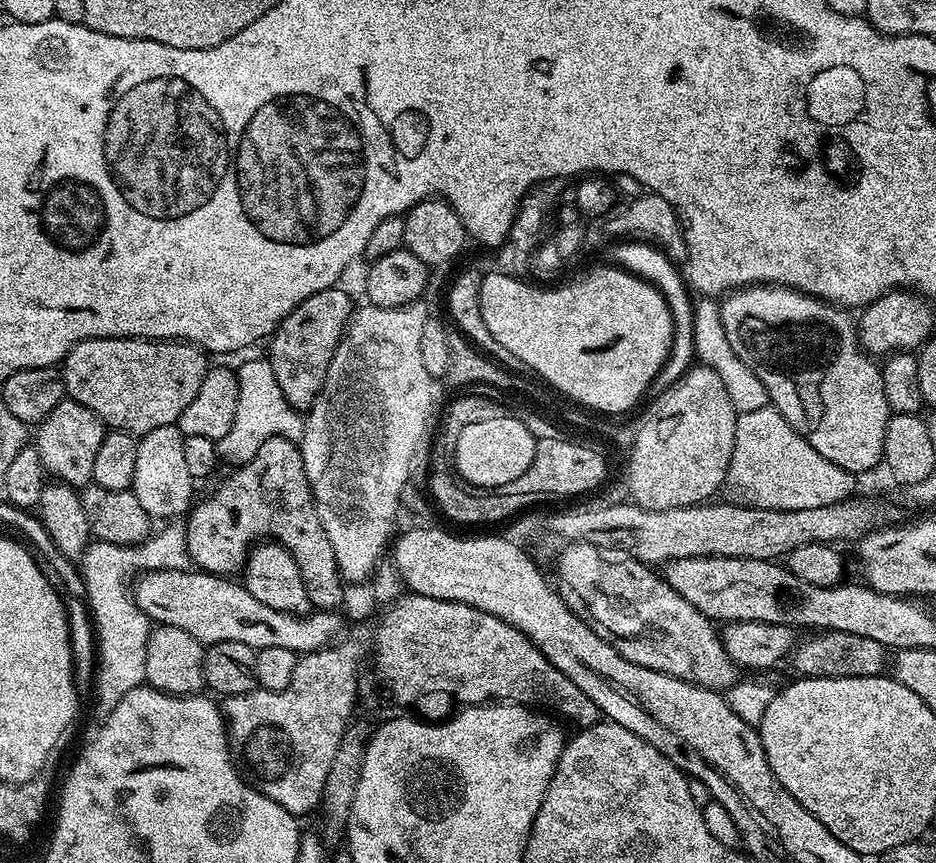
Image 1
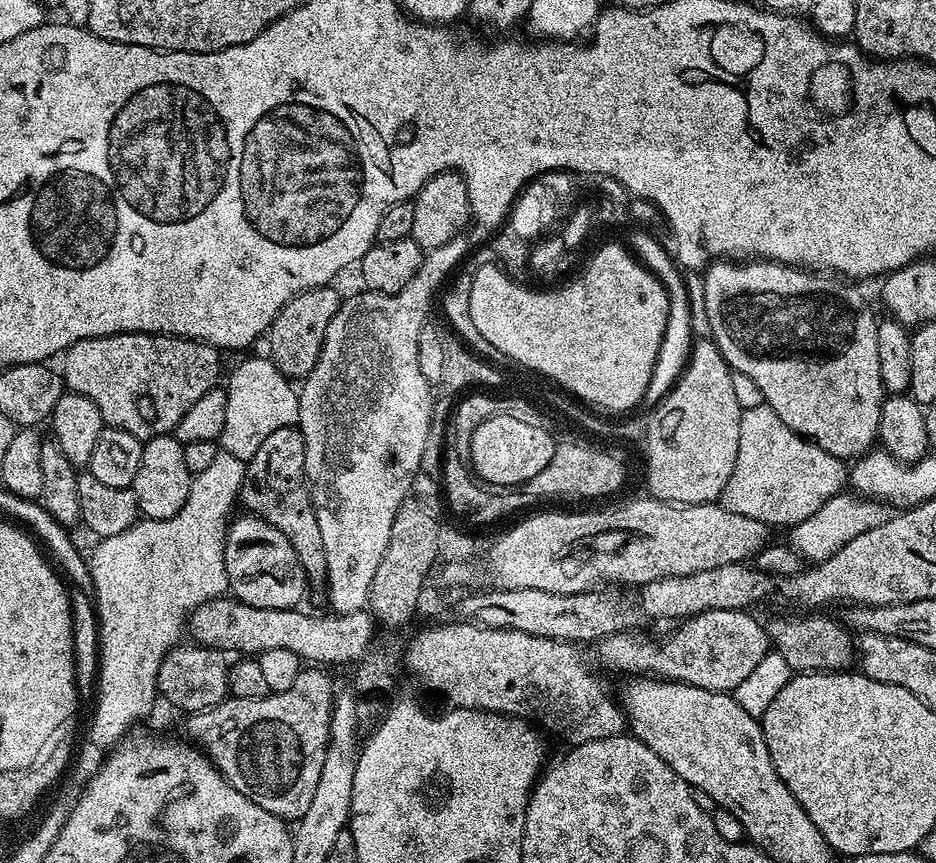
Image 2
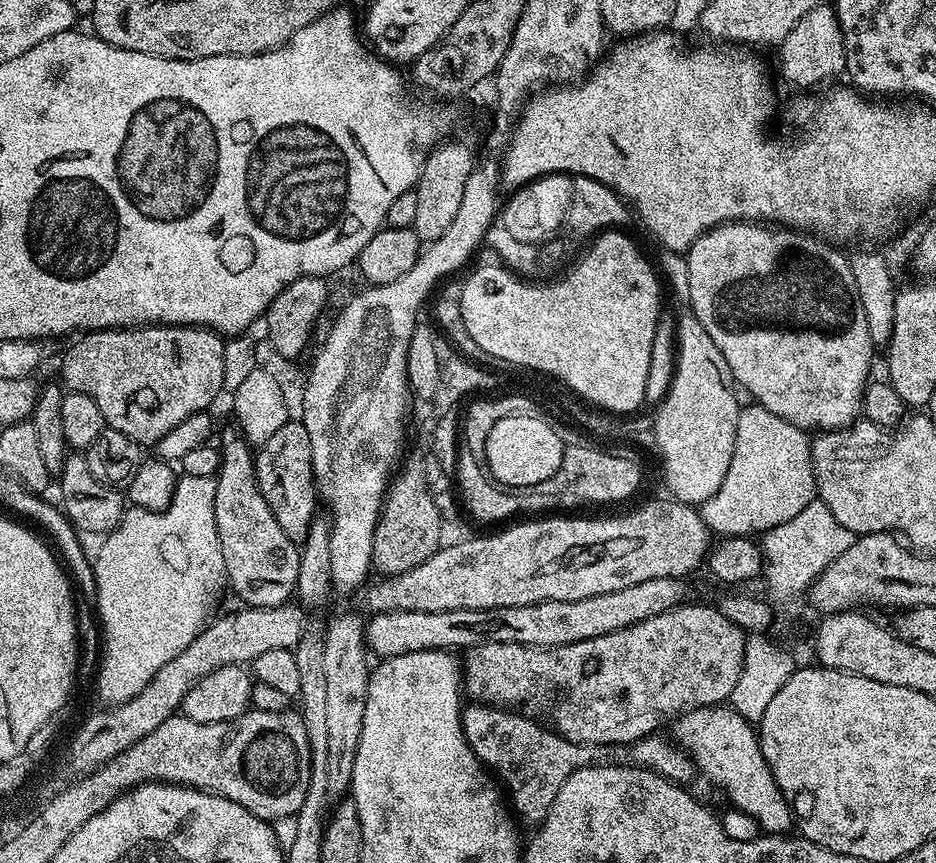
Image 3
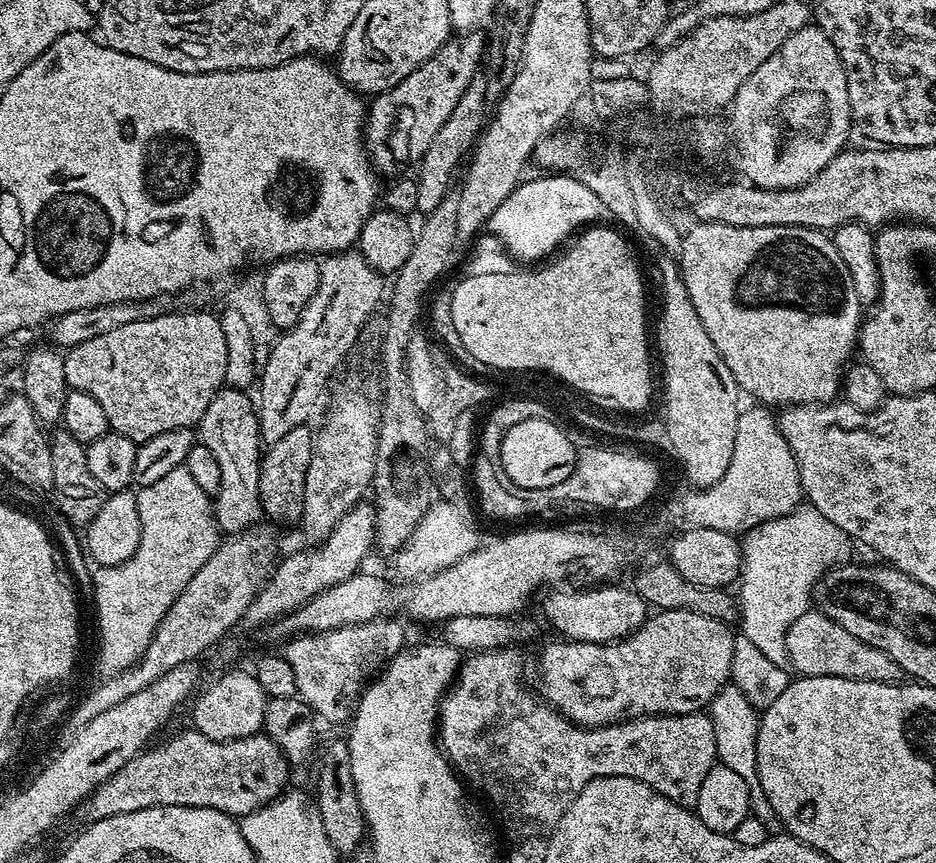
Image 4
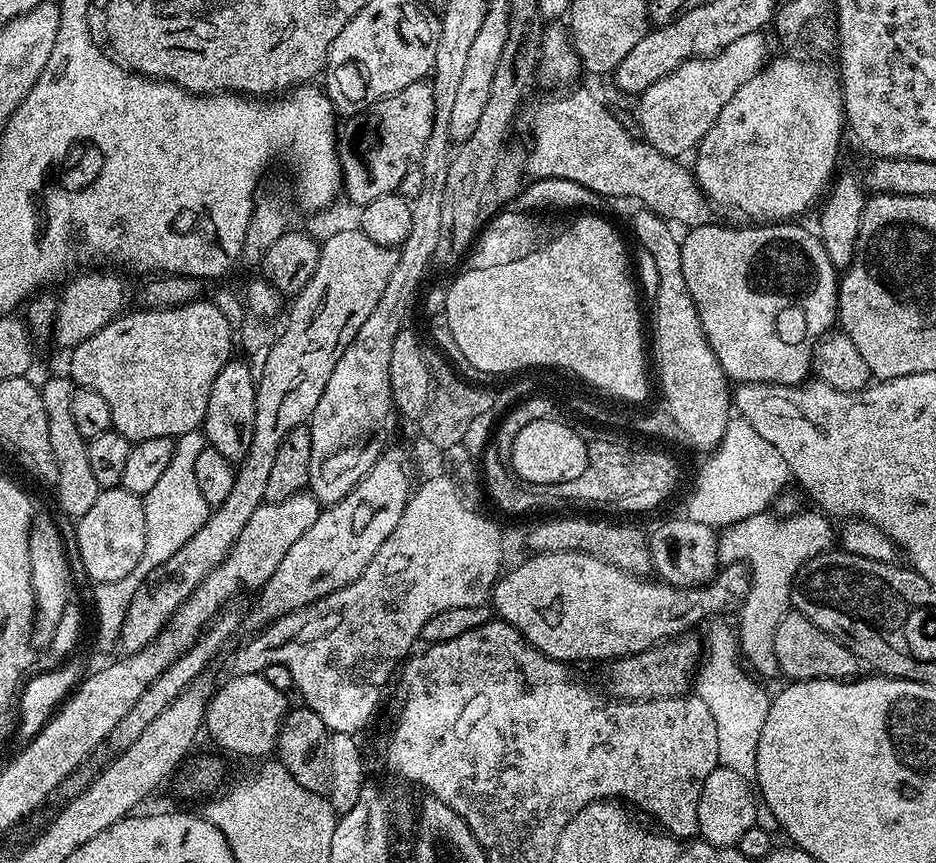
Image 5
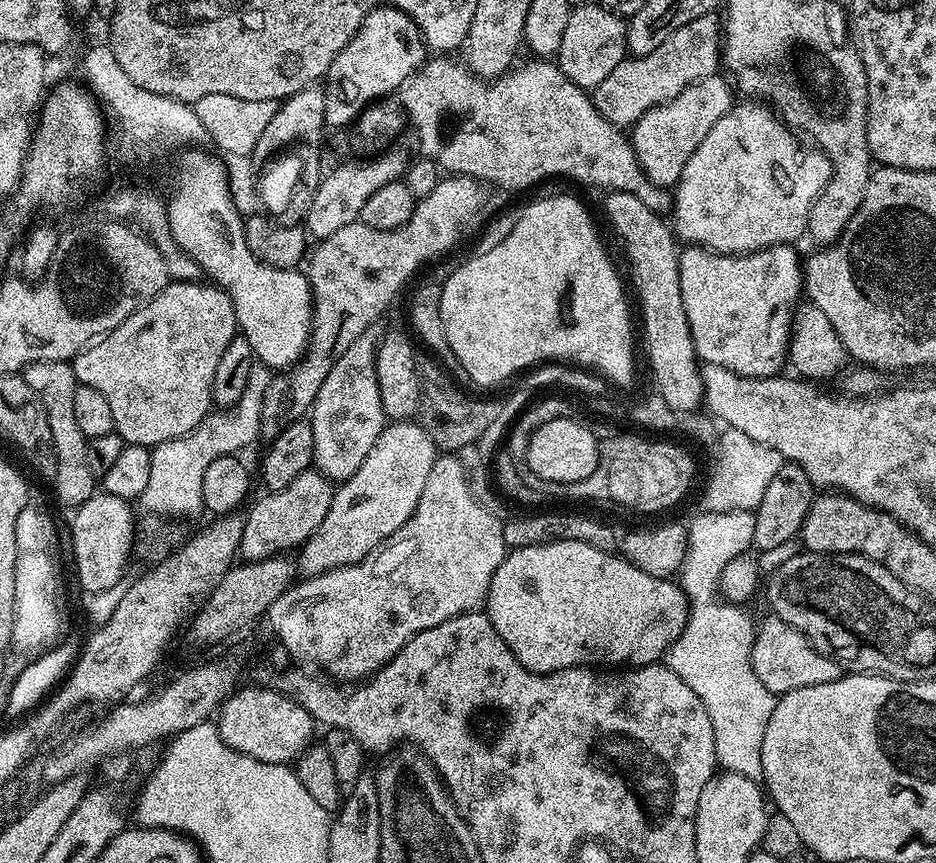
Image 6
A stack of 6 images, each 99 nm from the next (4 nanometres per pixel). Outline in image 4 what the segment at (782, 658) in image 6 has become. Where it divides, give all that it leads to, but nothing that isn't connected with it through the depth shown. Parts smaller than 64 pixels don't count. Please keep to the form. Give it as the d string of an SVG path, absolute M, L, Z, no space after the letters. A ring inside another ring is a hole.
M809 610L788 628L786 634L788 663L793 673L800 676L837 676L851 680L882 680L896 682L901 679L899 666L882 650L854 638L847 630L842 630L838 622L826 618L818 610Z

